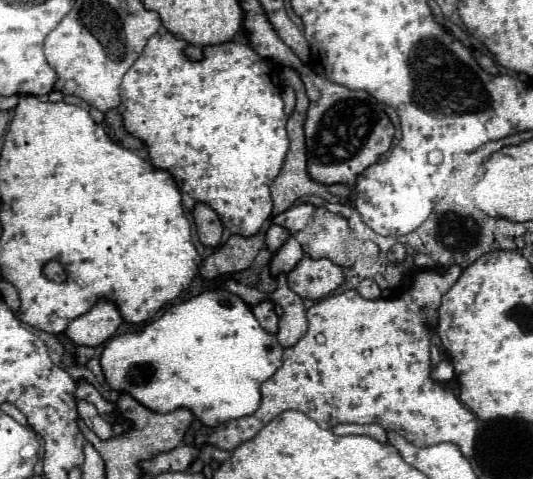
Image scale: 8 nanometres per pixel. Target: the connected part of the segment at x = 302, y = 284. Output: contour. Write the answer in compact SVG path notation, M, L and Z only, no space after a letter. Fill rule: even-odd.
M303 256L301 262L287 274L287 282L289 282L289 288L293 288L293 292L297 292L301 298L321 300L321 298L325 298L327 294L331 294L333 290L337 290L345 282L345 268L331 262L329 258L315 260L311 256Z

